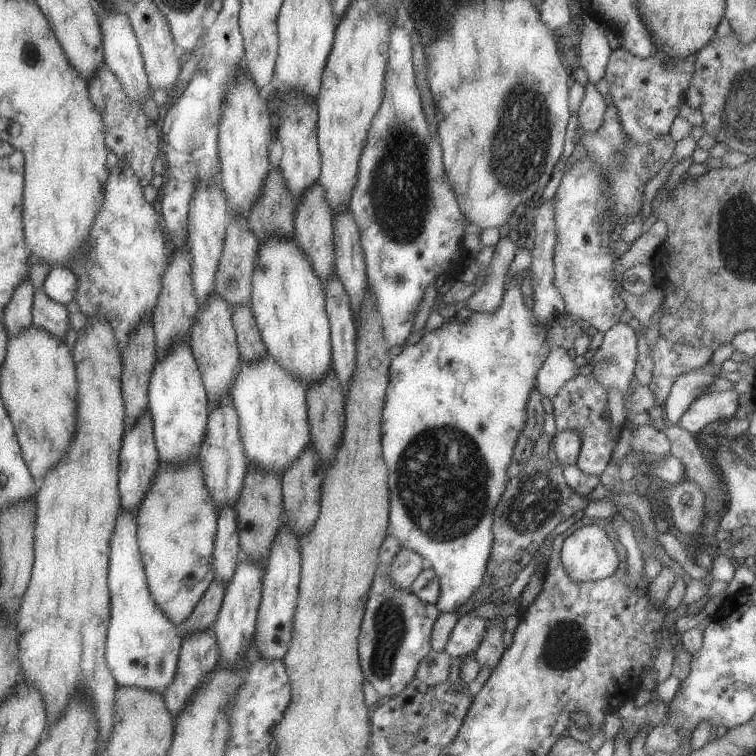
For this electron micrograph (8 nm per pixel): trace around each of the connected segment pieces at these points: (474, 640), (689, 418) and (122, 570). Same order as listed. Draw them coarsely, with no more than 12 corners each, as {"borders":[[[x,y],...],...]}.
{"borders":[[[465,612],[441,651],[453,659],[475,652],[489,620]],[[734,389],[703,393],[676,425],[691,436],[734,417]],[[136,520],[109,536],[104,658],[116,686],[173,682],[182,634],[151,600]]]}

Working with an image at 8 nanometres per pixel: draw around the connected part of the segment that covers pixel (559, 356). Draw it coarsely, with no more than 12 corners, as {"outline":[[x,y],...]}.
{"outline":[[553,346],[535,376],[542,396],[556,393],[576,375],[577,368],[567,350]]}

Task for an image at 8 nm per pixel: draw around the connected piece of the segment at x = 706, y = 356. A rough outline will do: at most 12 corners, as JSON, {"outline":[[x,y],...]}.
{"outline":[[660,335],[648,351],[647,388],[659,406],[681,374],[701,368],[709,348],[673,343]]}

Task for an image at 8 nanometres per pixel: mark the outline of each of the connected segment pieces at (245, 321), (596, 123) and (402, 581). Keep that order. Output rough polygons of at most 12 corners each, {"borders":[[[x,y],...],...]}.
{"borders":[[[249,304],[233,309],[231,321],[240,360],[266,356]],[[596,85],[584,86],[578,128],[595,132],[607,104]],[[401,549],[388,567],[389,583],[410,589],[425,560]]]}

